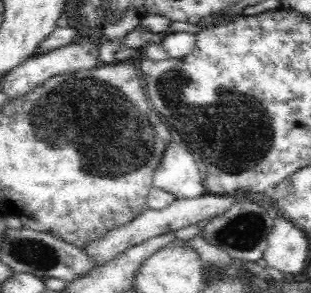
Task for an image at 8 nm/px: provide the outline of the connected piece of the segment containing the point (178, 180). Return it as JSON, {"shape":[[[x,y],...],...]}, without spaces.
{"shape":[[[174,142],[167,147],[161,165],[155,169],[152,184],[181,201],[205,194],[203,176],[204,169],[198,159],[186,147]]]}

